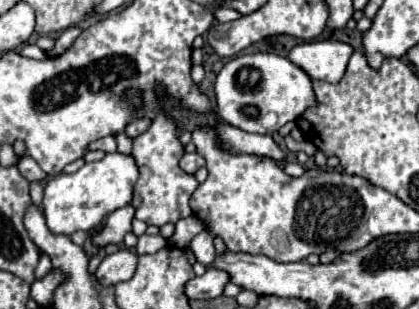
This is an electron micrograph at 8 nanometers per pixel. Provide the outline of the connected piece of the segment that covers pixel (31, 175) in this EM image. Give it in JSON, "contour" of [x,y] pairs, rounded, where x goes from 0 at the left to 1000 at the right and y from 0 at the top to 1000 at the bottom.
{"contour":[[[74,505],[50,511],[41,537],[45,537],[45,557],[50,557],[69,589],[79,589],[79,583],[103,583],[103,576],[112,570]]]}

